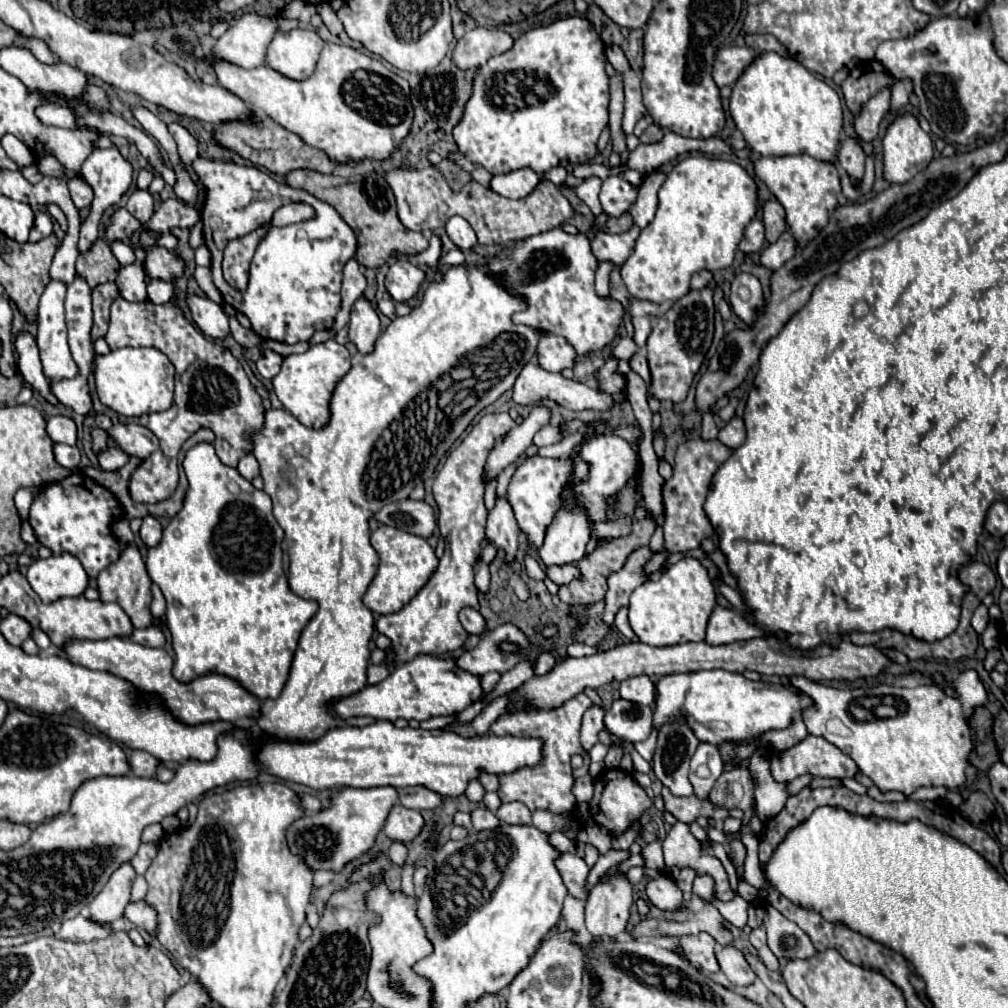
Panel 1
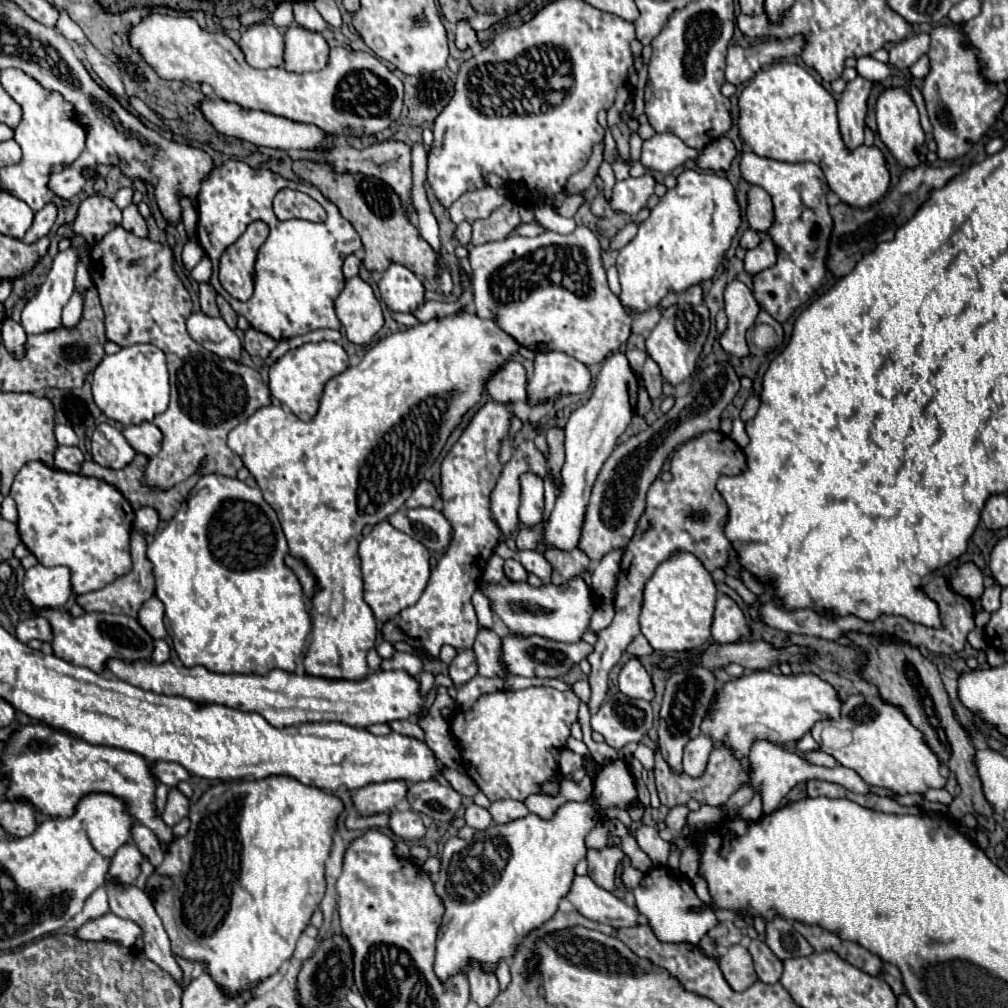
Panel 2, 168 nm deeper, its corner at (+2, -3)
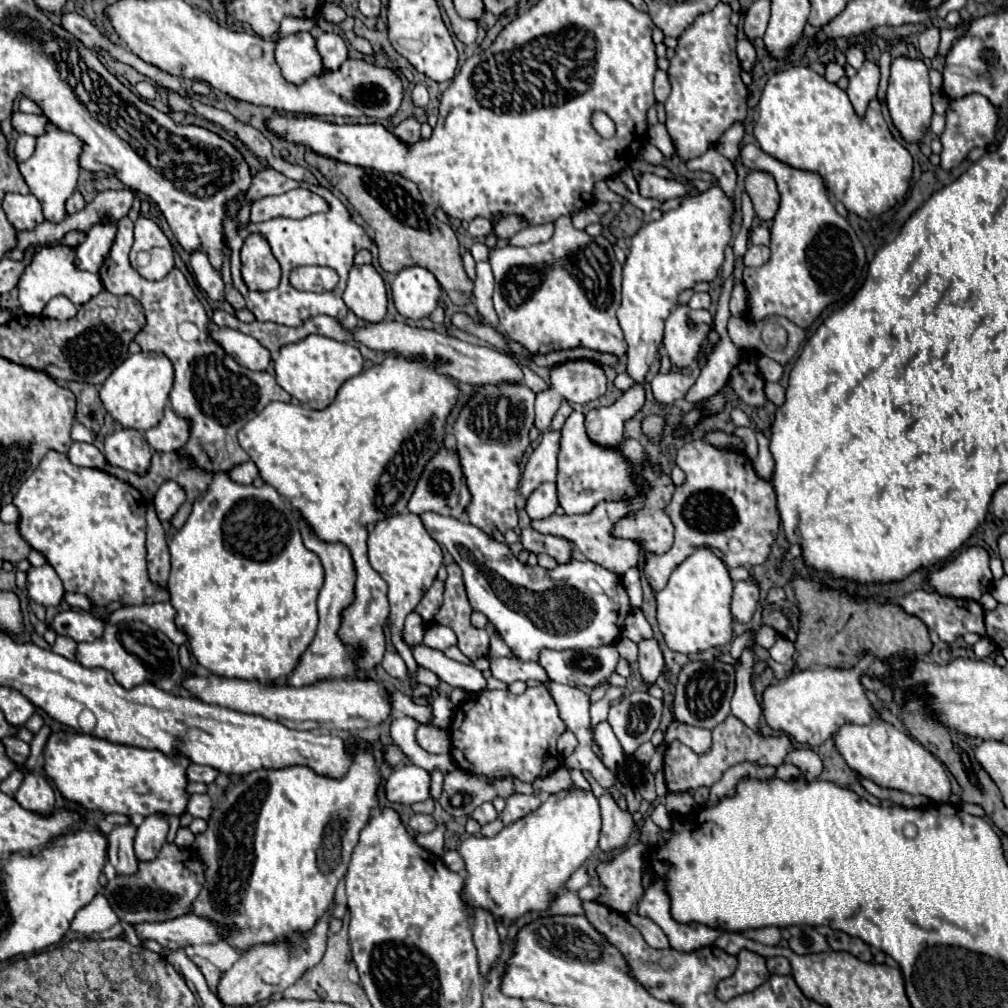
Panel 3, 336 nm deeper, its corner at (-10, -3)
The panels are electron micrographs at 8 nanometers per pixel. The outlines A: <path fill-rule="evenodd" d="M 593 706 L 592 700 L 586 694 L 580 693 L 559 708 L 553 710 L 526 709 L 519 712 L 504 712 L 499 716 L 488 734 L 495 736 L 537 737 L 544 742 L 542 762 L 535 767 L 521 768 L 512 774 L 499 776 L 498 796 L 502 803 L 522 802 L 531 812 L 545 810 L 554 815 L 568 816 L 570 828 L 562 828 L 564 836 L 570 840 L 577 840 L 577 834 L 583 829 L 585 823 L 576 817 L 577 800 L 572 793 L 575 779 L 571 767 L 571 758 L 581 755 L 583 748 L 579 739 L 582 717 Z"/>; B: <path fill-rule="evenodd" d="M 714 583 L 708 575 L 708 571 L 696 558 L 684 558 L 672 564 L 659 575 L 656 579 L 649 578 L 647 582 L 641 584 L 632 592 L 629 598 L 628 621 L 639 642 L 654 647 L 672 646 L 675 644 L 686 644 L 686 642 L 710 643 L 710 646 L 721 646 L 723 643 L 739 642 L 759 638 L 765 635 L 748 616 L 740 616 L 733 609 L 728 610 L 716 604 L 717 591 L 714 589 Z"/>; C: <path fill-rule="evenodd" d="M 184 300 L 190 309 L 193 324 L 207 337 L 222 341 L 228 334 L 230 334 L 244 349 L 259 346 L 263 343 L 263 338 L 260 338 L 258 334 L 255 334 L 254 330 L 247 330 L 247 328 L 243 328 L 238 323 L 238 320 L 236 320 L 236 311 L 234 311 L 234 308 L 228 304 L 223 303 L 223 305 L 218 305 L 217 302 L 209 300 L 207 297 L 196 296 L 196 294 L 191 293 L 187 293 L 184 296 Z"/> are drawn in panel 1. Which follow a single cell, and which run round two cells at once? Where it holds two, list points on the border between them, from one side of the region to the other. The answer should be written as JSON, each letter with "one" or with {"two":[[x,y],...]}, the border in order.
{"A":"one","B":{"two":[[717,605],[707,619],[704,630],[705,640]]},"C":{"two":[[223,305],[222,308],[228,316],[229,333]]}}

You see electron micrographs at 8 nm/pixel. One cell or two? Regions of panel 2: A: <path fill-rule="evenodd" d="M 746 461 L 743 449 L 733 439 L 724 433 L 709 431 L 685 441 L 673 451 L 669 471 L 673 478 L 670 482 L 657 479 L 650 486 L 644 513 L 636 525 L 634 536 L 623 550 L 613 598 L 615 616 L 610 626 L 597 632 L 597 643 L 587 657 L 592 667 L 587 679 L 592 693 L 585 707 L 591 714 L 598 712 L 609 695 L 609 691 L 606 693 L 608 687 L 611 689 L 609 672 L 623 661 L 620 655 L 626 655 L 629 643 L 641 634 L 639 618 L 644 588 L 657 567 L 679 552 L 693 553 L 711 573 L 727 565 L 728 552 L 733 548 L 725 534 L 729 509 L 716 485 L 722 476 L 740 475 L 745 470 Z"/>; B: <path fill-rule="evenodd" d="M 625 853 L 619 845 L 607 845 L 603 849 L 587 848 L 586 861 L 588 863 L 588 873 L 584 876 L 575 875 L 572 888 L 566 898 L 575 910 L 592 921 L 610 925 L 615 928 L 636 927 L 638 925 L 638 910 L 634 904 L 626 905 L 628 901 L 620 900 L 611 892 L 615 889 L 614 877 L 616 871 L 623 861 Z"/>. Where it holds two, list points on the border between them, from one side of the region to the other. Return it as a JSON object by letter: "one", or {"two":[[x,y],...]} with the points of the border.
{"A":"one","B":{"two":[[587,876],[599,885],[610,892]]}}

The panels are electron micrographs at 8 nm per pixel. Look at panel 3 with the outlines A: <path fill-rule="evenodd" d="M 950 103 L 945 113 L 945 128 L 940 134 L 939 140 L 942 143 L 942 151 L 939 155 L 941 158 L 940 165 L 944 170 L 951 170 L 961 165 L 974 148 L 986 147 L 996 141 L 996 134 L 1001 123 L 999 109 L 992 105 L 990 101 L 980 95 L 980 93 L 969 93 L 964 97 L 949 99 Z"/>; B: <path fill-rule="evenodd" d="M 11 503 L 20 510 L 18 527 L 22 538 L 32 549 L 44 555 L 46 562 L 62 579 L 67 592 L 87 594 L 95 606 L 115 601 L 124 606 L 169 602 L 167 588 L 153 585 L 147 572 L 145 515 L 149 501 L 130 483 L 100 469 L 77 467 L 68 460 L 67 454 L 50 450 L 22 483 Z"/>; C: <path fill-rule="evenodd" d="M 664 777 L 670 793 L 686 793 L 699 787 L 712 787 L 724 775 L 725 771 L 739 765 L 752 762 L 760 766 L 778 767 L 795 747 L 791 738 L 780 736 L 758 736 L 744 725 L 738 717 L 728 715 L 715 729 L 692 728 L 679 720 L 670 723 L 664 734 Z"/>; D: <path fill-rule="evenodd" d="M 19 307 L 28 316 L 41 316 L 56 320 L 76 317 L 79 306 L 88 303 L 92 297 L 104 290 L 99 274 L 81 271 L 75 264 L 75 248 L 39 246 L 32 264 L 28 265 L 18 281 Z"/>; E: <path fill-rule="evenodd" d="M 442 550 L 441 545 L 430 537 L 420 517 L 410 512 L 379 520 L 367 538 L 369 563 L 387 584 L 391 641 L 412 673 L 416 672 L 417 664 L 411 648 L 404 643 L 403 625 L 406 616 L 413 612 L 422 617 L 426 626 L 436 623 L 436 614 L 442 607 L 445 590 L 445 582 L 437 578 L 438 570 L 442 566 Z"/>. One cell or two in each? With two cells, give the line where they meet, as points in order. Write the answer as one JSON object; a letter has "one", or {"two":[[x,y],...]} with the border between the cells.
{"A":"one","B":"one","C":{"two":[[712,731],[711,747],[704,754],[694,752],[676,738],[673,738],[666,744]]},"D":{"two":[[78,306],[64,295],[57,294],[43,307],[42,314]]},"E":{"two":[[437,579],[425,591],[415,605],[414,611]]}}

